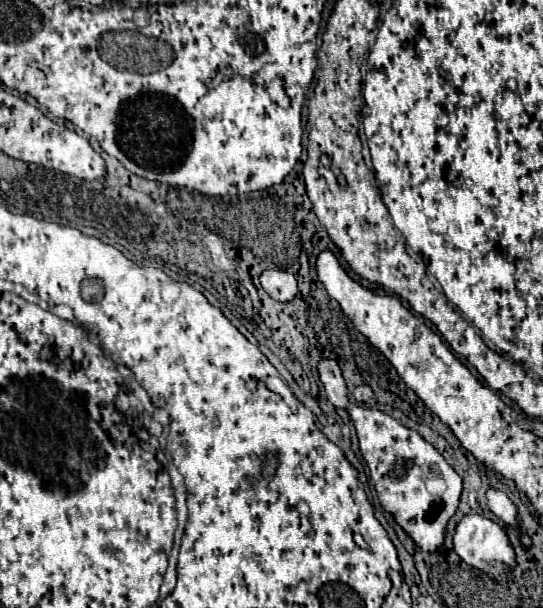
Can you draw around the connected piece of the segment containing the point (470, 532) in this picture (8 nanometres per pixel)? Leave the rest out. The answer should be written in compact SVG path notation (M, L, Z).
M467 514L459 520L455 534L453 534L453 550L459 554L459 558L463 562L467 562L473 568L483 570L491 576L507 572L515 566L515 552L507 540L505 530L481 514Z

